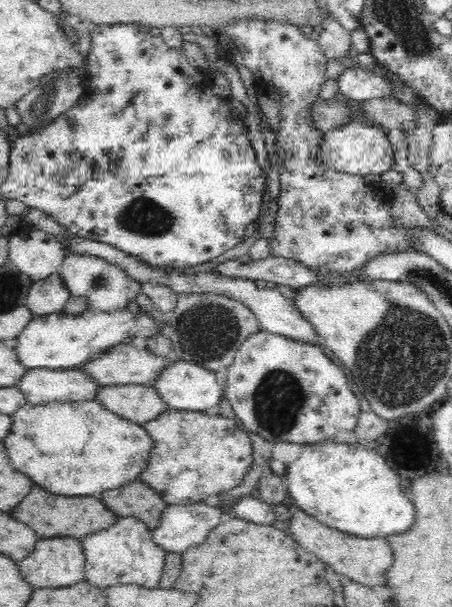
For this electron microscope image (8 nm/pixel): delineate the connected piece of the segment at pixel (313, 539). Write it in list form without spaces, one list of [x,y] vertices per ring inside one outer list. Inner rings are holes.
[[[303,511],[296,512],[292,517],[289,534],[305,551],[315,554],[335,572],[350,578],[351,582],[369,588],[388,585],[389,573],[395,561],[394,551],[388,539],[350,536],[323,525]]]

